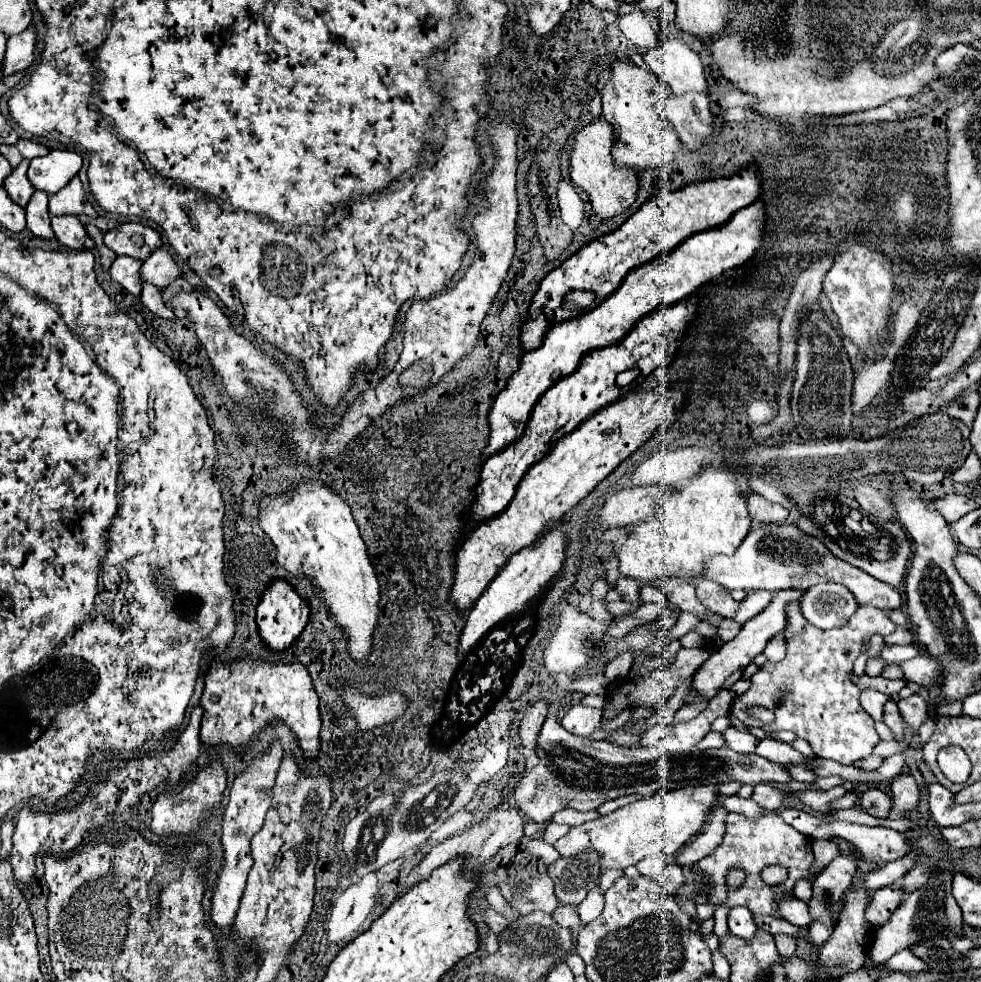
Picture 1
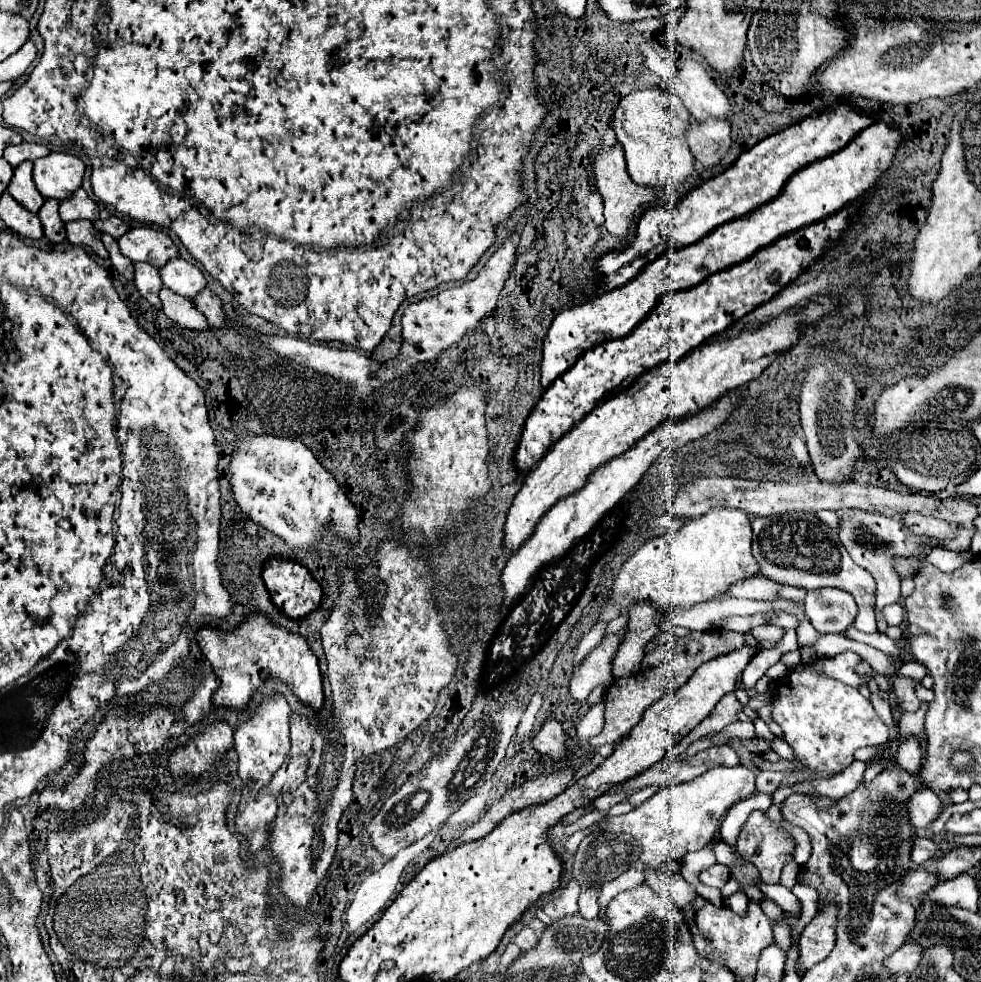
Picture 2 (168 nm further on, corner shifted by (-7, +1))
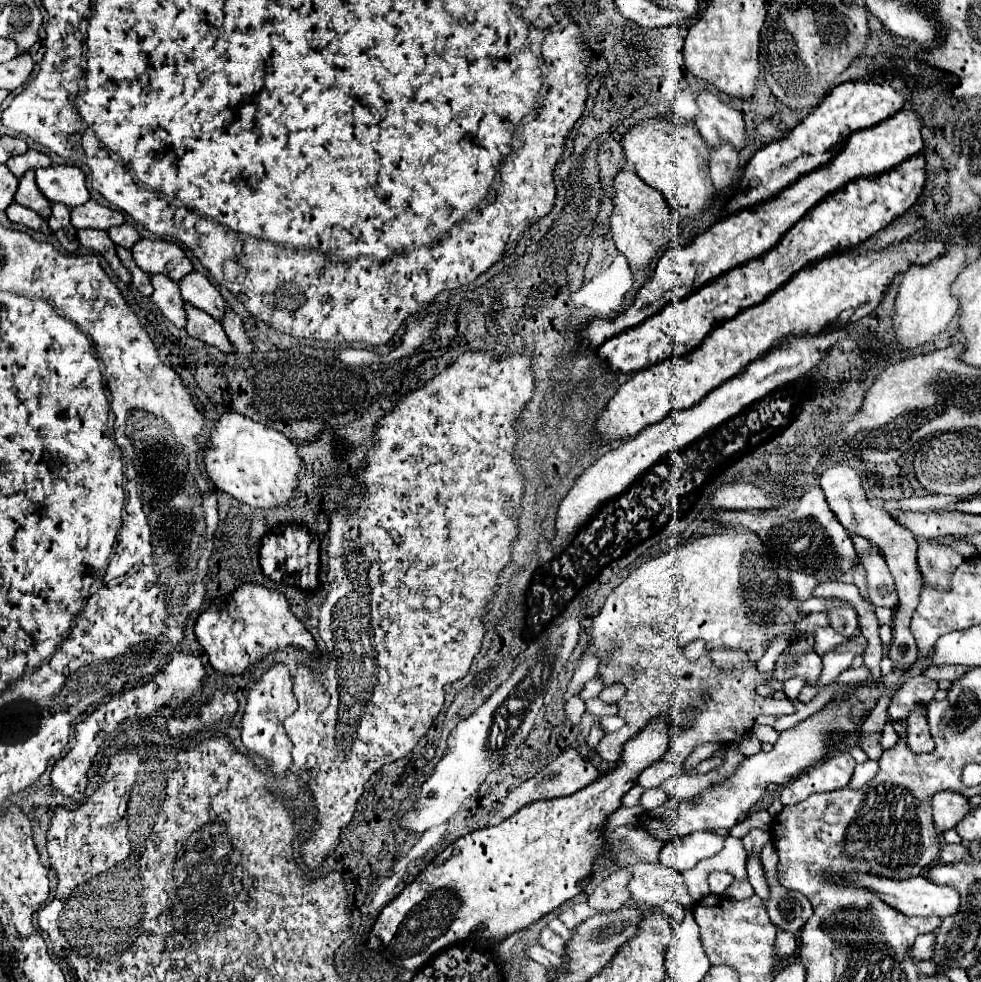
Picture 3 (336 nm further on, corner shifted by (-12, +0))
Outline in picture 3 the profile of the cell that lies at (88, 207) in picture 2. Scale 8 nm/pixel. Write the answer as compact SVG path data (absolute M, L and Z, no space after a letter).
M89 200L81 206L71 208L71 224L75 228L107 230L109 226L119 226L123 222L125 222L125 218L119 210L111 210L109 206L97 204L95 200Z

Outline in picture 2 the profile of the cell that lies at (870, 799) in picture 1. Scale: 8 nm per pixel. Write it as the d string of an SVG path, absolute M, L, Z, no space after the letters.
M920 789L916 791L910 801L908 801L908 811L910 811L910 823L916 829L926 829L944 809L944 803L940 797L930 791L930 789Z

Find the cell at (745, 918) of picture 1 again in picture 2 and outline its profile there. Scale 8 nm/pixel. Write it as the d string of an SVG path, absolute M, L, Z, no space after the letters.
M736 891L736 893L732 893L732 895L728 895L724 899L724 905L730 907L734 913L744 915L746 913L746 907L748 907L748 897L742 891Z

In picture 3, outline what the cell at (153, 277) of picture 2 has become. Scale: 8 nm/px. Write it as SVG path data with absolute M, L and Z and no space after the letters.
M151 276L151 284L155 288L151 300L177 328L183 328L185 312L183 312L183 300L177 284L173 280L167 280L167 276Z

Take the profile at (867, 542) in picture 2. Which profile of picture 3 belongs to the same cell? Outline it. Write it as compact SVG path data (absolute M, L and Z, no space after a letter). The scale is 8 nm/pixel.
M921 540L917 556L925 584L941 588L949 584L951 572L963 562L963 556L957 550L939 540Z

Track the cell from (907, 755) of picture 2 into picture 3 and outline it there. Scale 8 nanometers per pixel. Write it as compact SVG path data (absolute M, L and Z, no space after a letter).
M919 706L907 720L907 734L903 736L909 750L913 750L915 754L925 754L933 750L933 738L929 734L929 726L927 726L927 712L923 706Z

